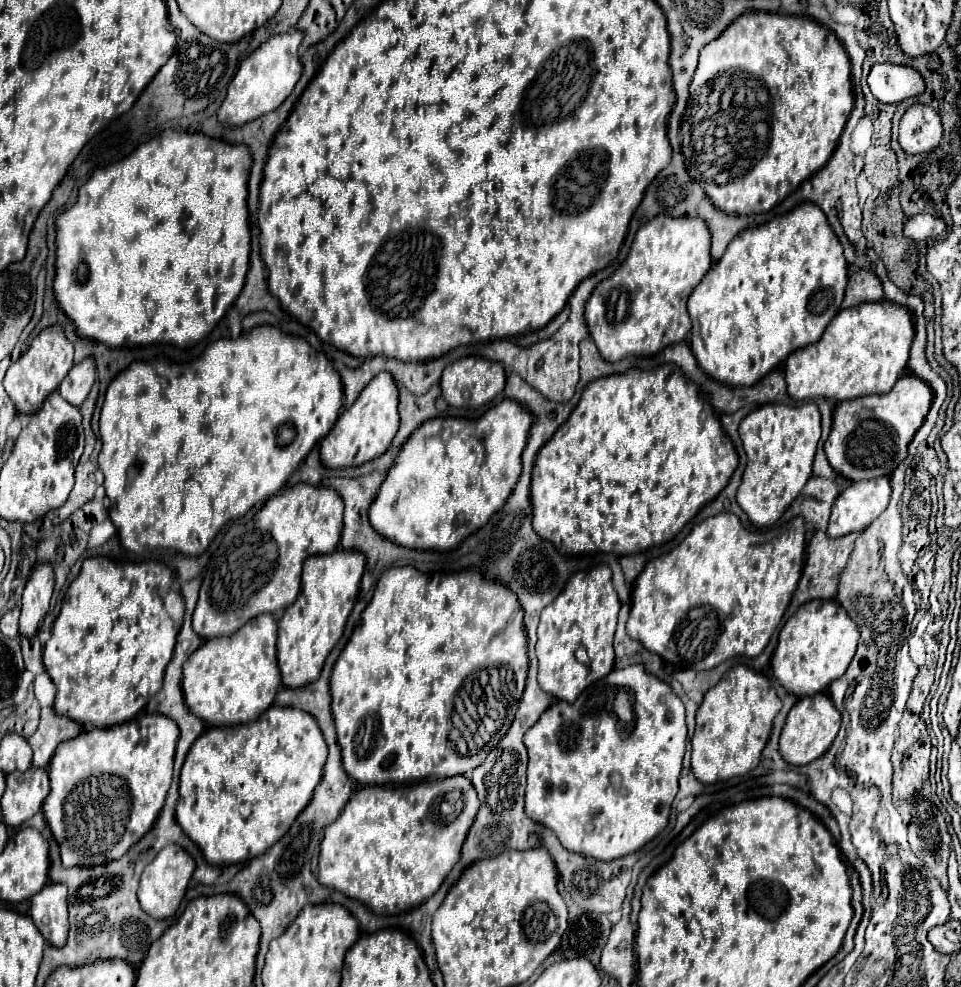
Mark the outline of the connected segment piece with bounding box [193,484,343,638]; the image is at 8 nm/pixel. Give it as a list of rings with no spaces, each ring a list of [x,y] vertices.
[[[297,484],[269,498],[247,524],[233,524],[203,574],[193,630],[203,638],[231,636],[263,612],[279,612],[295,602],[303,560],[337,548],[343,528],[343,498],[325,486]]]

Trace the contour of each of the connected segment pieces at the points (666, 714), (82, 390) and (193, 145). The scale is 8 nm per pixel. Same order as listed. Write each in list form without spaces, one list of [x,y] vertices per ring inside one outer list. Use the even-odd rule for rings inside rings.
[[[643,664],[613,670],[583,690],[573,704],[549,706],[525,732],[523,742],[529,752],[525,814],[553,830],[567,850],[597,860],[615,860],[641,850],[667,826],[687,744],[685,706],[671,686],[649,674]],[[619,700],[627,700],[631,718],[621,718]]]
[[[89,356],[69,370],[67,378],[59,386],[59,392],[67,402],[79,406],[87,398],[93,382],[95,382],[95,358]]]
[[[179,126],[165,130],[161,136],[141,144],[135,152],[125,158],[98,168],[93,176],[79,188],[79,198],[73,208],[57,216],[57,274],[55,274],[55,298],[59,308],[75,322],[77,332],[83,338],[103,342],[111,348],[121,348],[127,344],[155,344],[171,342],[185,348],[191,342],[197,342],[215,328],[233,306],[239,296],[247,270],[249,270],[249,252],[251,252],[251,234],[249,234],[249,212],[247,212],[247,182],[251,174],[251,150],[247,146],[229,146],[203,134],[189,134]]]

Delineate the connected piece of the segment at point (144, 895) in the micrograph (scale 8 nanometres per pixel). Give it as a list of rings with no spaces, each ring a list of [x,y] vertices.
[[[169,844],[165,846],[157,856],[155,860],[143,870],[143,876],[141,876],[141,886],[139,886],[139,904],[141,908],[153,916],[153,918],[169,918],[177,912],[185,892],[187,892],[187,886],[189,886],[189,880],[195,872],[195,860],[189,856],[189,852],[185,848],[181,848],[179,844]]]

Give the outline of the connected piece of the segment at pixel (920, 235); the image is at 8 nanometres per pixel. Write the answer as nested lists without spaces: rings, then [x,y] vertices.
[[[915,214],[907,218],[903,226],[903,236],[915,242],[923,242],[923,240],[943,236],[943,234],[945,234],[945,222],[931,214]]]

